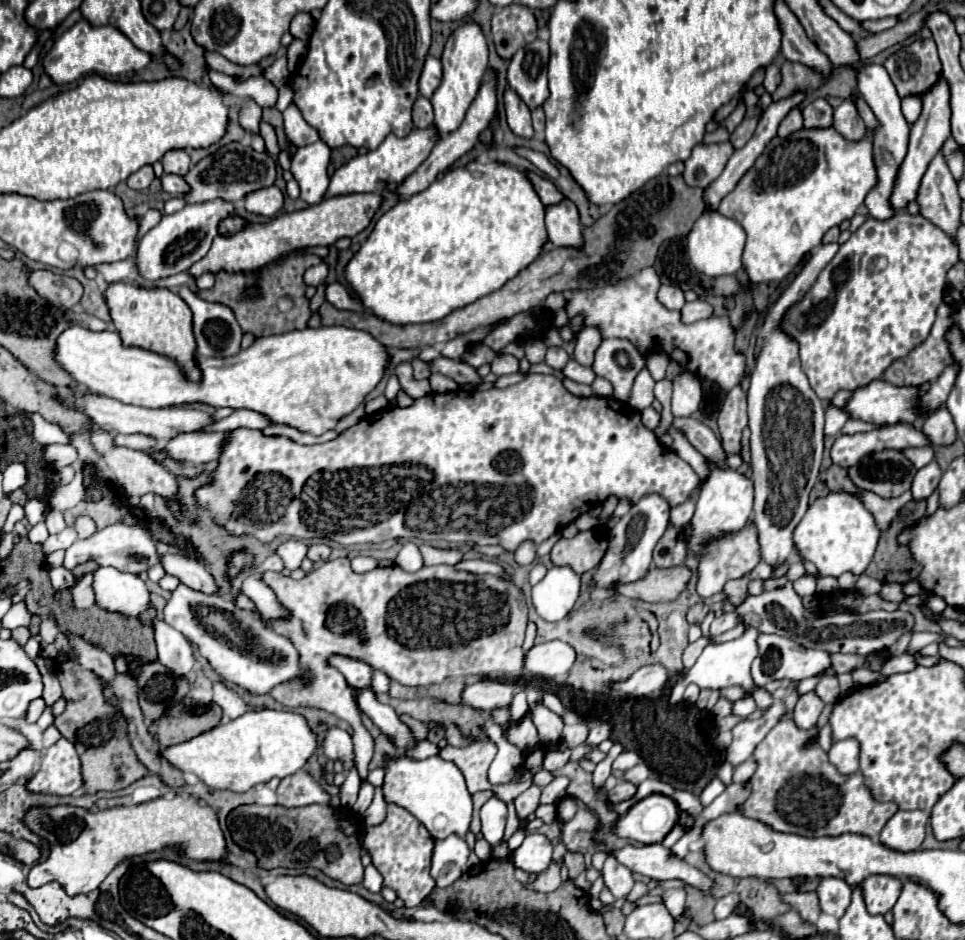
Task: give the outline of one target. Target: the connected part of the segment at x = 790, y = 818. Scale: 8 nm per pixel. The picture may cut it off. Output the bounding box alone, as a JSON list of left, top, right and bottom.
[740,683,898,837]

